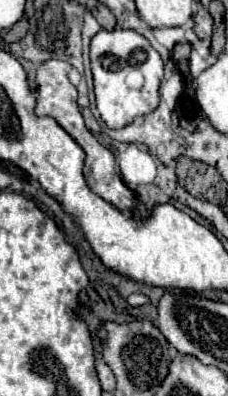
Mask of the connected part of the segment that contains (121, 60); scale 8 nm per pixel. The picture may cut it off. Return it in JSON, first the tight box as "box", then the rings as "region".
{"box":[91,29,163,129],"region":[[[131,29],[99,31],[91,39],[91,71],[95,105],[109,129],[121,129],[135,117],[147,115],[159,103],[159,83],[163,79],[163,61],[149,41]]]}

